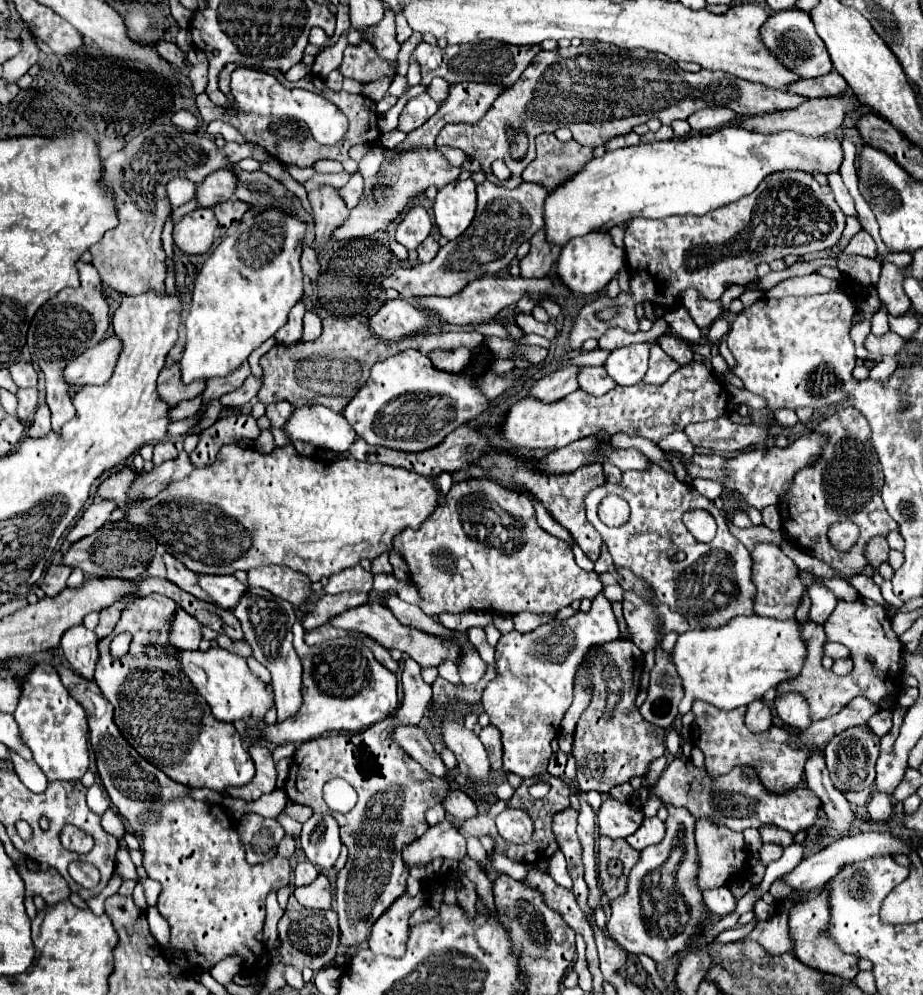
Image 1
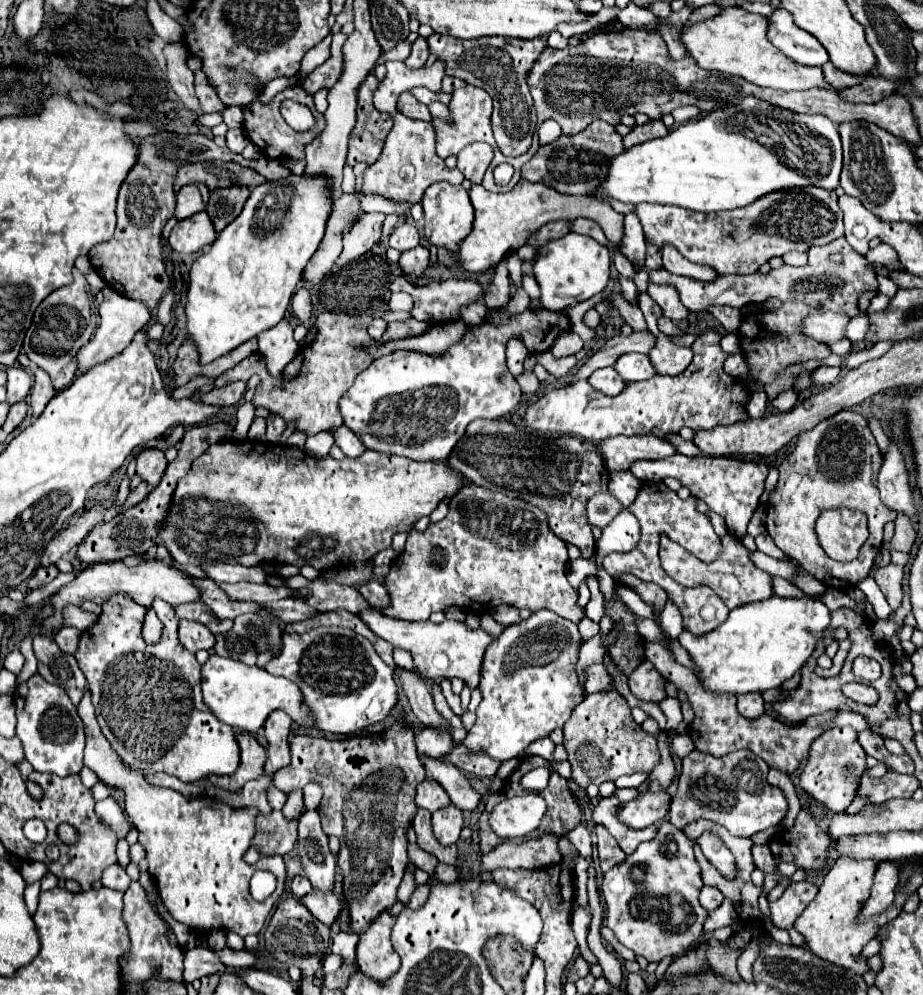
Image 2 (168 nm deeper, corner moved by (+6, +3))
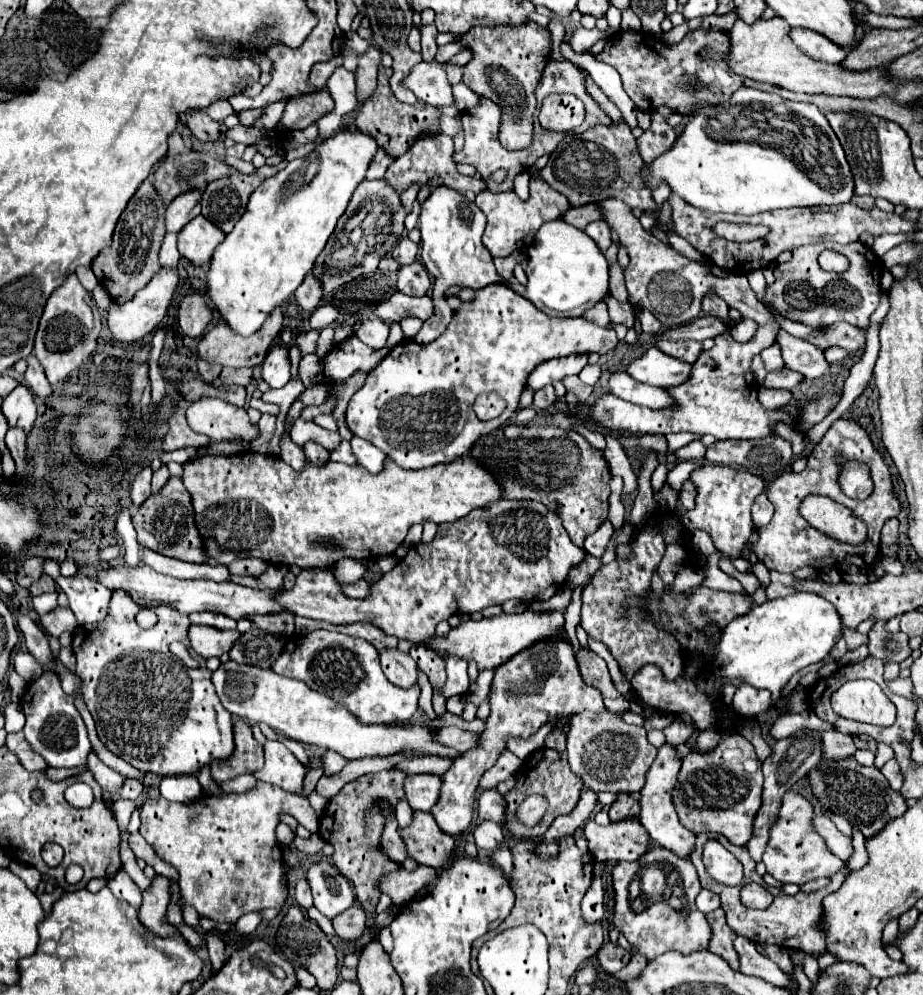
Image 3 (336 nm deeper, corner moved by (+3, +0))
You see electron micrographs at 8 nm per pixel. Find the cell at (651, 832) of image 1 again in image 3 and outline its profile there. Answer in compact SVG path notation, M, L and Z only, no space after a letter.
M624 817L606 827L600 827L590 819L584 827L584 835L588 851L596 861L636 861L650 847L646 837L648 831L636 817Z

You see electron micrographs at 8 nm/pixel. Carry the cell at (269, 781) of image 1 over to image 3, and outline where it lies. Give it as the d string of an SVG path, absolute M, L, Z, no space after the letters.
M242 719L234 721L234 753L226 763L212 763L212 779L216 783L230 781L244 773L254 773L262 767L262 745L252 737L252 729Z

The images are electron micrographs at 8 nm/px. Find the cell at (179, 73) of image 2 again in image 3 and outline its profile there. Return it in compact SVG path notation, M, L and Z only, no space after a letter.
M192 111L186 115L184 123L190 127L190 131L200 139L200 141L216 141L220 137L218 123L210 119L204 111Z

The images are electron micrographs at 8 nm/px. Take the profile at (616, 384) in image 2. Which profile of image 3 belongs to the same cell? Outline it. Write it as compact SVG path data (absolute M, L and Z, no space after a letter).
M614 371L608 379L608 387L610 387L610 393L614 393L616 397L636 405L644 405L652 409L664 409L672 405L672 399L664 389L644 385L632 379L626 371Z

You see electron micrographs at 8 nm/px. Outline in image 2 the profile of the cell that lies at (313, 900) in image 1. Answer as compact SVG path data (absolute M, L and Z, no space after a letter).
M309 892L305 898L301 898L301 902L317 920L327 926L331 926L341 912L341 900L331 892Z

